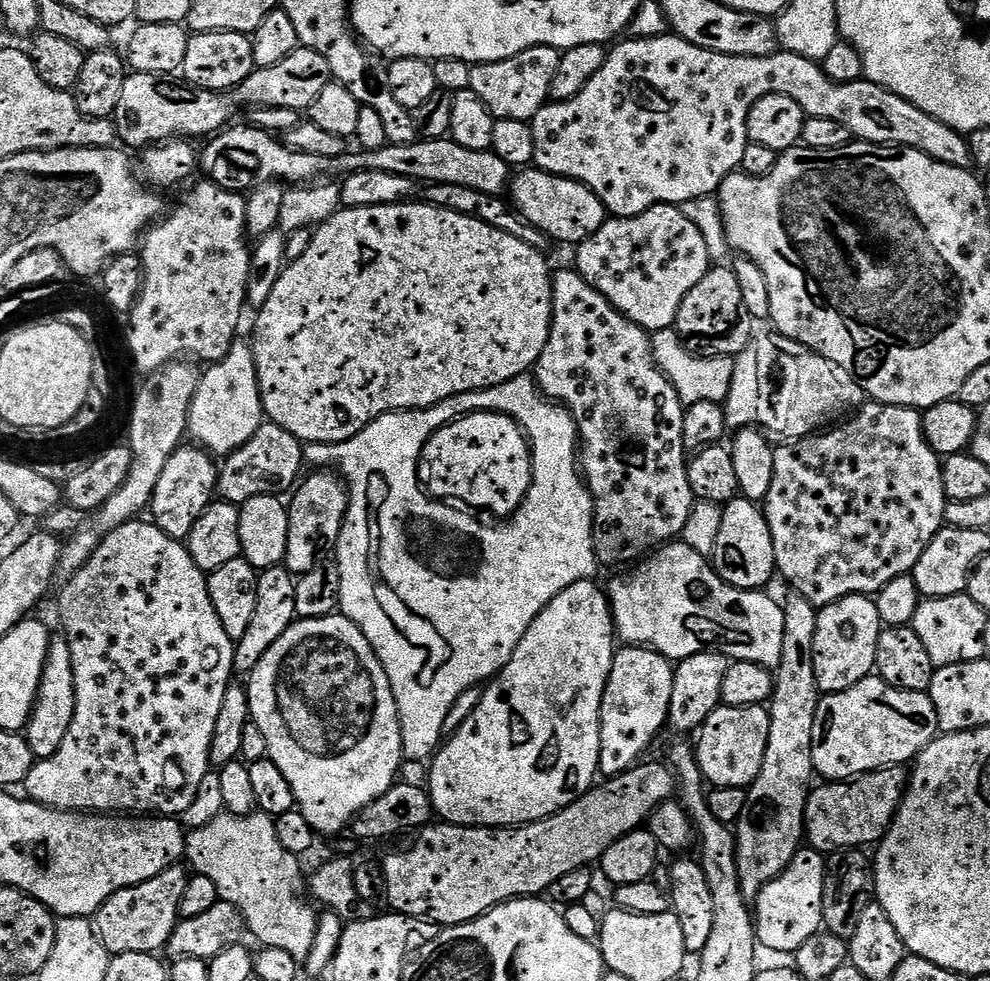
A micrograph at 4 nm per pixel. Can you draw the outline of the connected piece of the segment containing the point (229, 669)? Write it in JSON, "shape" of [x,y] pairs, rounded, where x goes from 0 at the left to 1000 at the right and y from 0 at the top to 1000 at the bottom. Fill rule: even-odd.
{"shape":[[[138,528],[108,543],[102,549],[99,561],[95,561],[95,565],[87,573],[87,577],[83,577],[83,581],[79,581],[79,585],[68,588],[66,595],[69,596],[61,603],[61,636],[65,639],[66,645],[64,644],[64,647],[67,649],[71,659],[71,671],[75,671],[75,699],[77,700],[75,732],[71,736],[71,744],[67,744],[67,752],[63,752],[63,760],[59,760],[59,765],[49,775],[36,775],[30,785],[30,789],[26,789],[22,803],[23,806],[28,806],[25,807],[27,814],[33,815],[35,820],[41,820],[47,824],[58,824],[60,828],[84,828],[86,830],[157,830],[162,834],[185,833],[185,828],[192,827],[194,819],[201,813],[202,802],[205,801],[206,794],[210,791],[210,783],[212,784],[212,780],[214,779],[212,760],[216,752],[216,740],[220,740],[220,724],[224,724],[224,712],[228,712],[228,703],[236,693],[236,667],[238,666],[238,657],[228,646],[228,642],[224,642],[224,634],[220,634],[220,626],[216,622],[216,614],[212,614],[209,586],[199,577],[196,569],[192,569],[189,558],[183,551],[164,544],[164,540],[160,540],[160,536],[151,532],[148,529]]]}

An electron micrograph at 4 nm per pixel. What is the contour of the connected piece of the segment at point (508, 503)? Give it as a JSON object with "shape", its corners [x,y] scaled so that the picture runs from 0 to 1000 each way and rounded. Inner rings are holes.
{"shape":[[[480,420],[437,440],[428,455],[426,473],[426,489],[437,507],[464,512],[477,520],[490,518],[504,528],[523,521],[537,494],[533,445],[524,432],[505,420]]]}

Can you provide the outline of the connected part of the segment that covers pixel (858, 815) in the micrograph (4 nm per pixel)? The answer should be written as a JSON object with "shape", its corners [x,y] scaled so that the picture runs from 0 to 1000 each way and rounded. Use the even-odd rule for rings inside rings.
{"shape":[[[912,782],[888,783],[885,787],[876,787],[873,791],[866,791],[856,797],[832,797],[821,802],[816,808],[816,821],[812,831],[812,846],[814,856],[825,869],[835,870],[840,866],[873,866],[880,862],[888,861],[897,845],[901,842],[901,836],[905,827],[909,825],[909,819],[913,817],[913,808],[919,794],[918,788]]]}

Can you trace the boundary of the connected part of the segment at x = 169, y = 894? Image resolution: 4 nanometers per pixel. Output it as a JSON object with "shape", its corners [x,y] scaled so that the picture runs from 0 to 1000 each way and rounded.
{"shape":[[[175,883],[139,903],[119,907],[98,928],[95,945],[109,971],[113,975],[136,970],[158,972],[169,967],[170,958],[183,939],[182,920],[192,896],[191,890],[186,890],[184,886],[185,884]]]}

